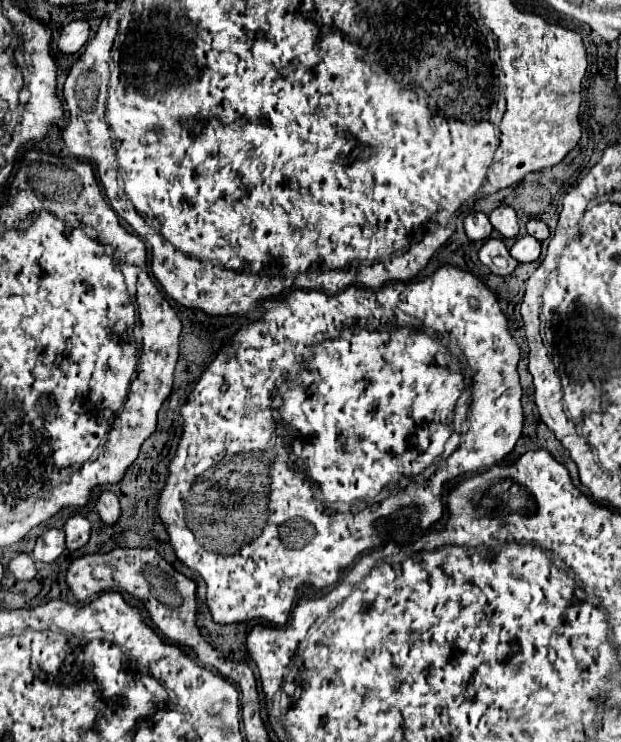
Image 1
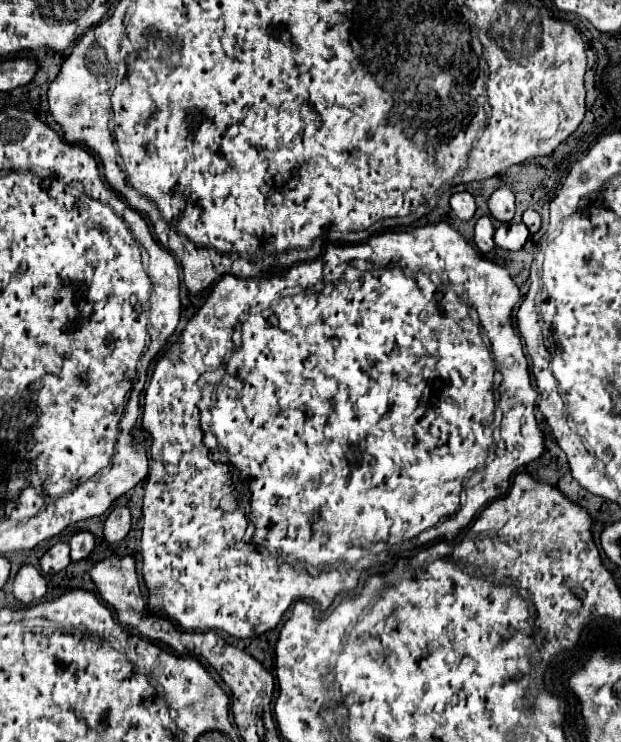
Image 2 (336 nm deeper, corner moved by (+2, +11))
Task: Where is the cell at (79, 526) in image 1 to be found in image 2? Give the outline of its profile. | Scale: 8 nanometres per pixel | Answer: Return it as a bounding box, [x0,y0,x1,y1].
[70,531,94,561]

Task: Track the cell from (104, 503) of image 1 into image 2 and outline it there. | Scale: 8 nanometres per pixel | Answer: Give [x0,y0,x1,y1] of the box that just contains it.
[104,505,130,543]

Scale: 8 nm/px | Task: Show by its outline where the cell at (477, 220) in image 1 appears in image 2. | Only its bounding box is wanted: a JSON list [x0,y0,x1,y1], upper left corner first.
[450,191,476,221]

